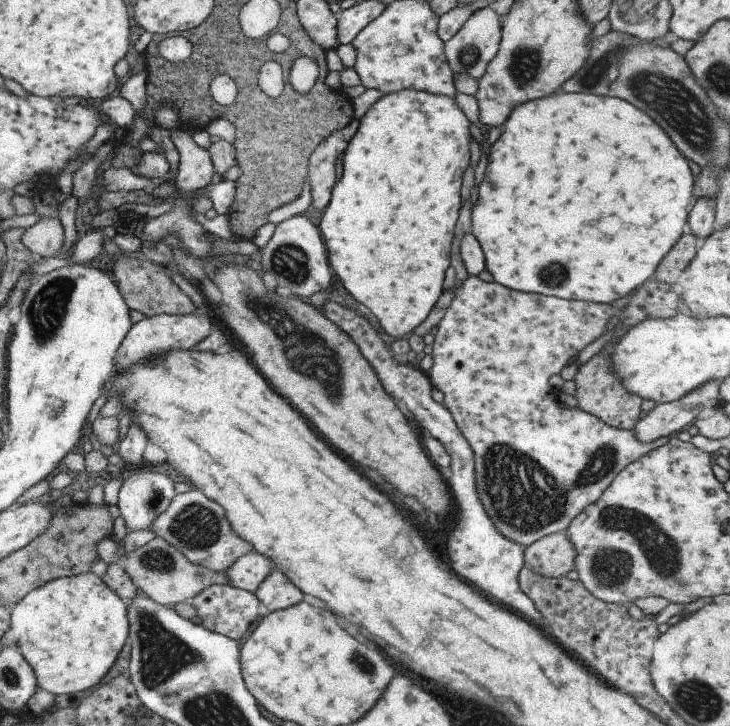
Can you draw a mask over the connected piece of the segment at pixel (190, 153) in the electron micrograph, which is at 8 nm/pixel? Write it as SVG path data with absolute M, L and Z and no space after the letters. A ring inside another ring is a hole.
M183 127L171 130L171 140L180 157L176 183L183 193L209 186L217 175L210 149L201 148L191 136L192 132Z

